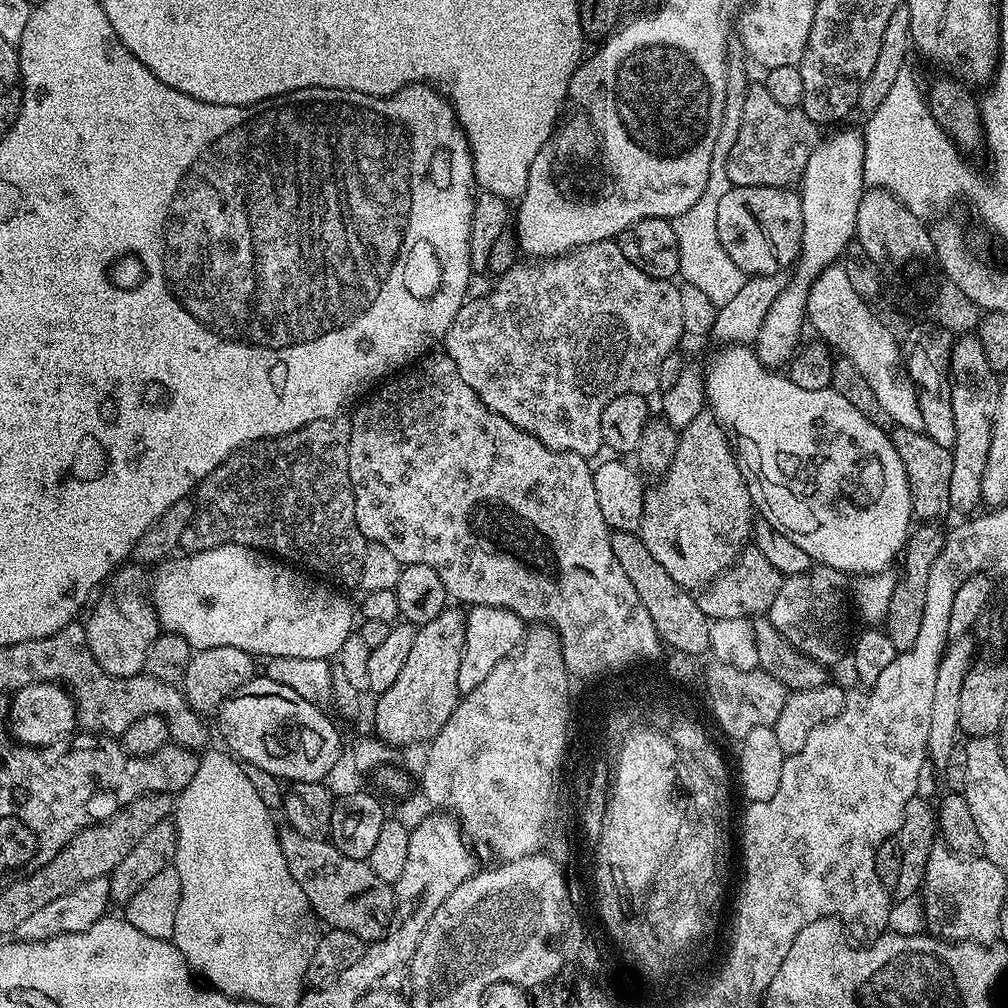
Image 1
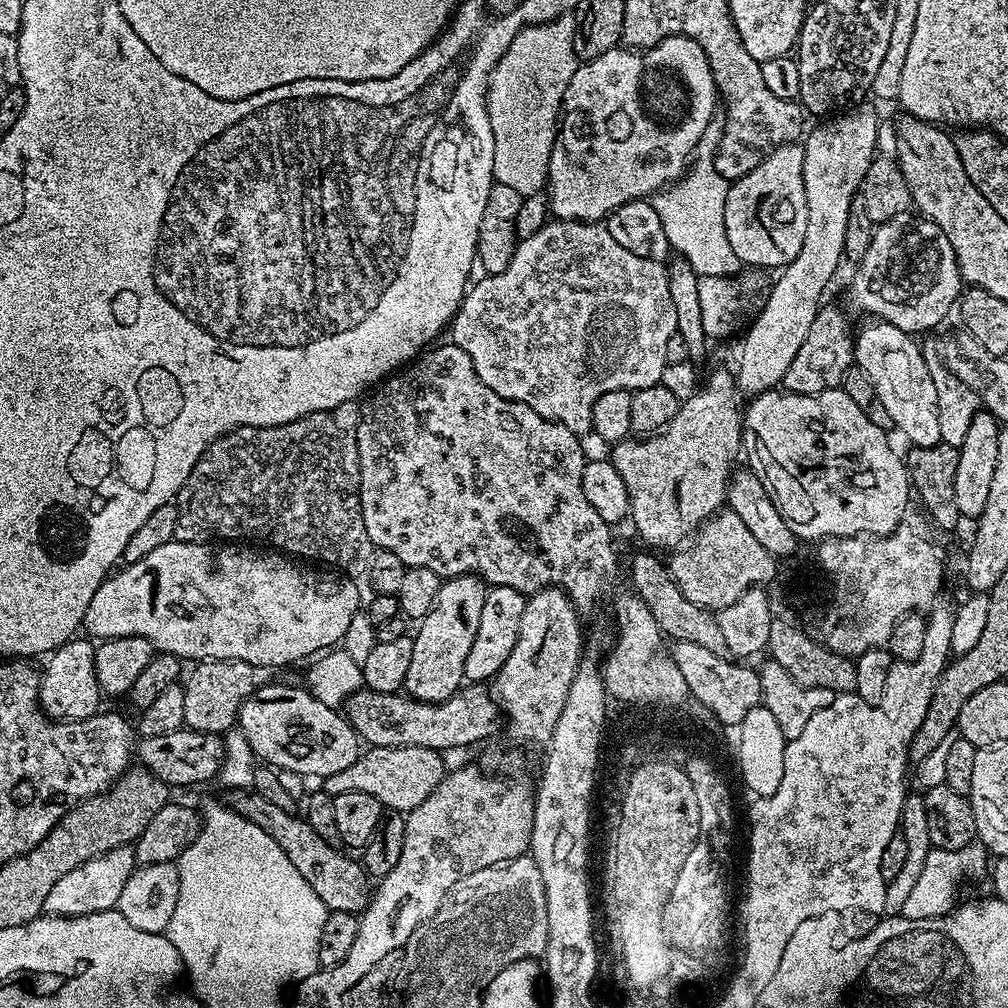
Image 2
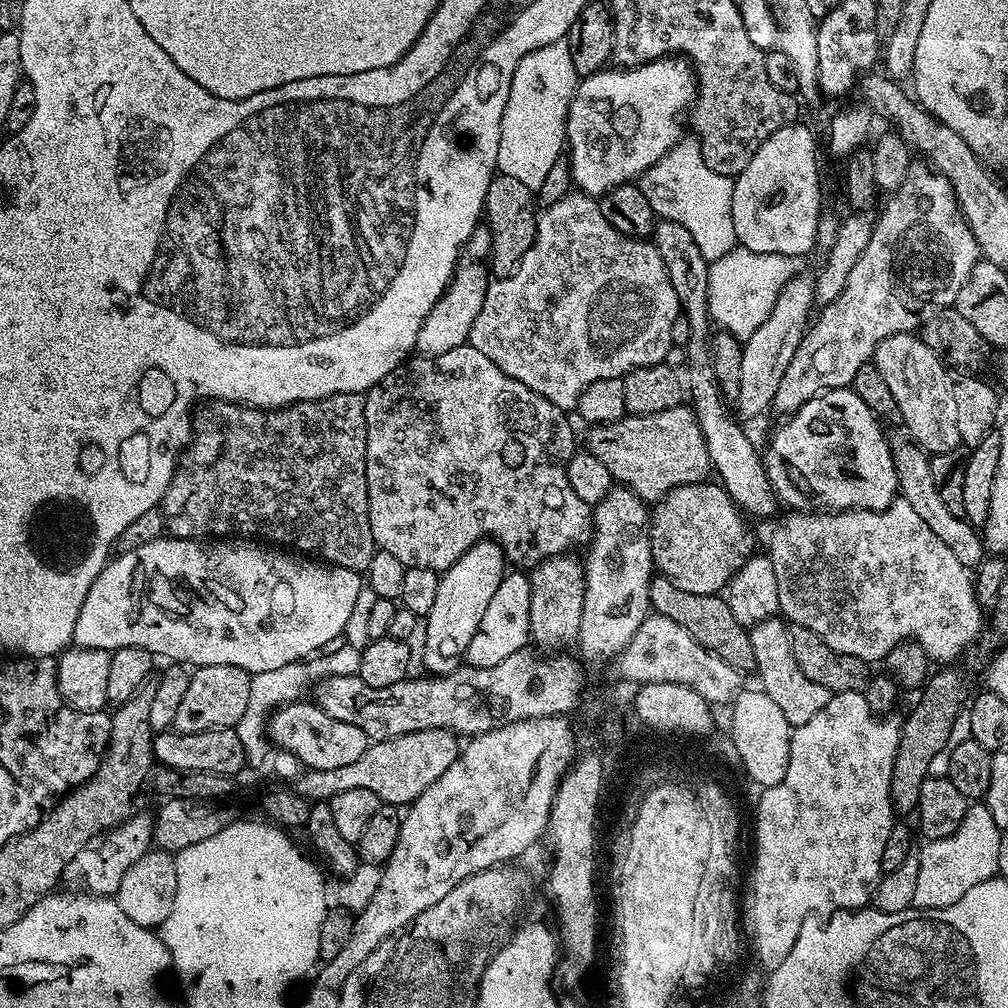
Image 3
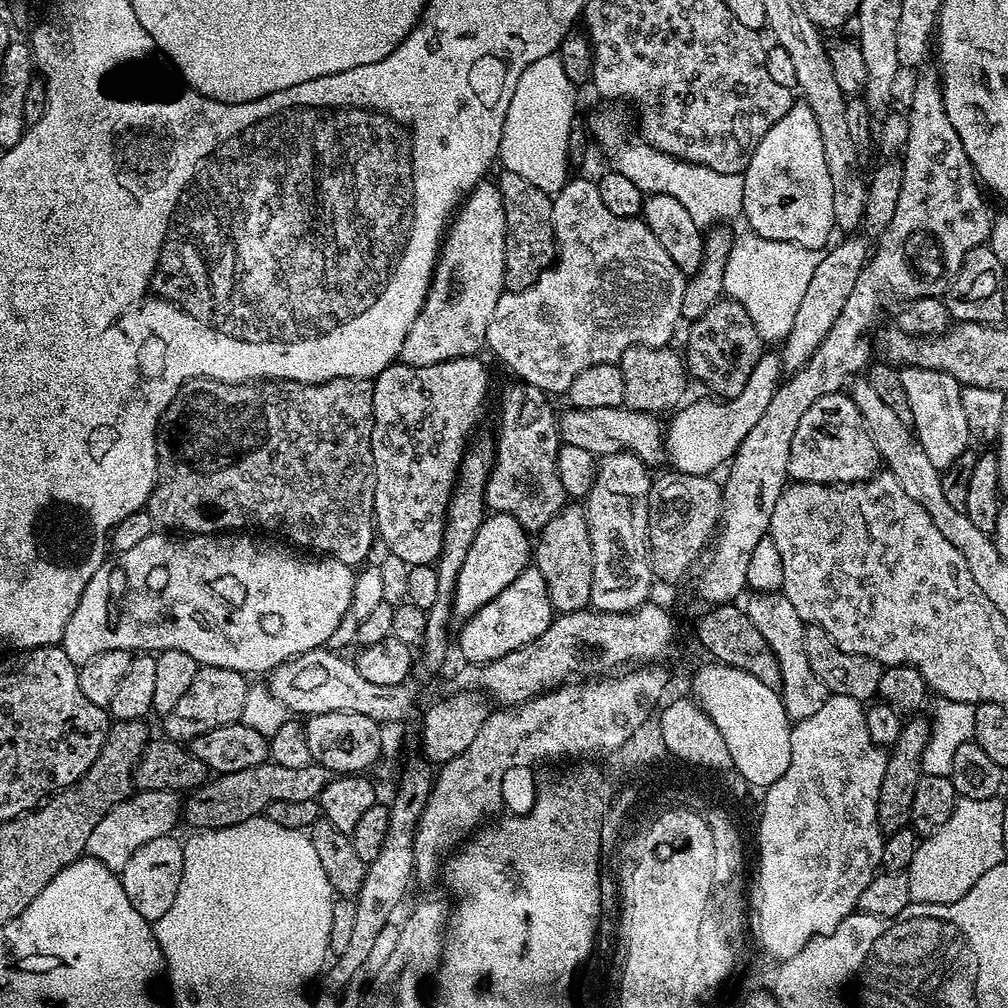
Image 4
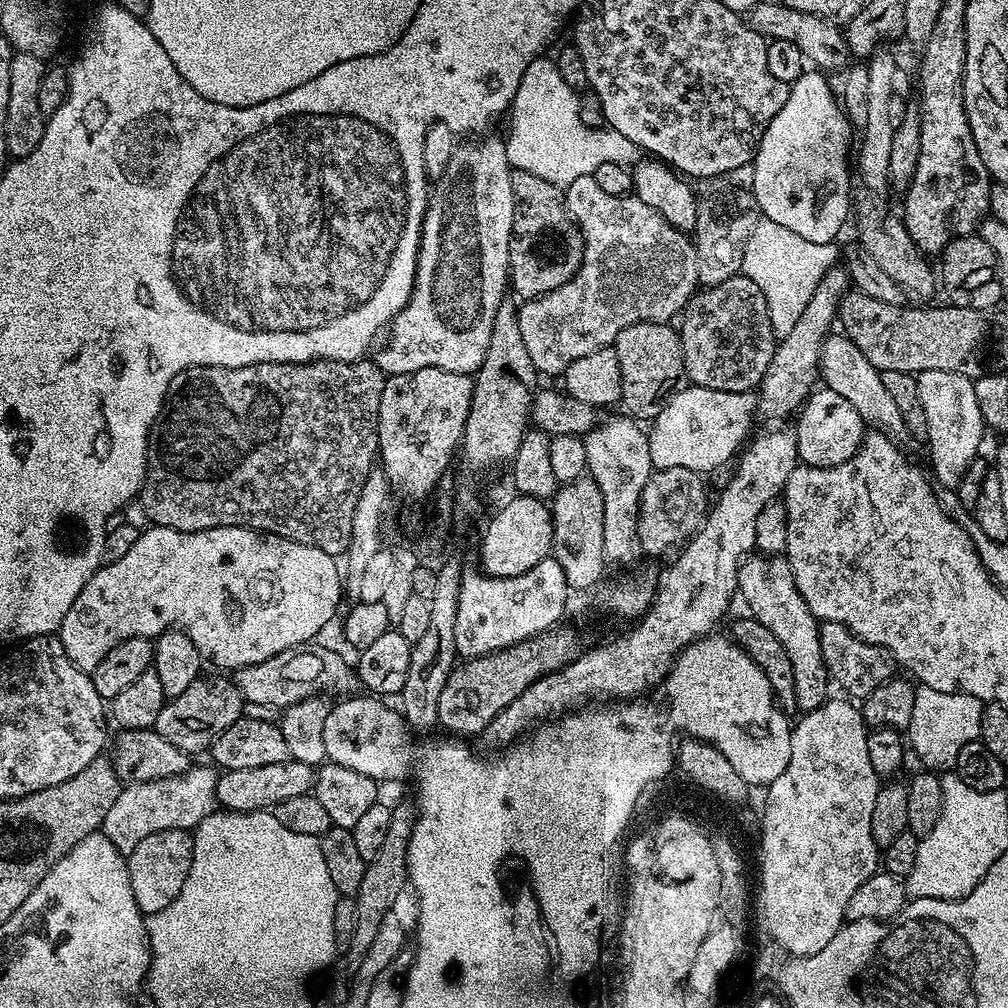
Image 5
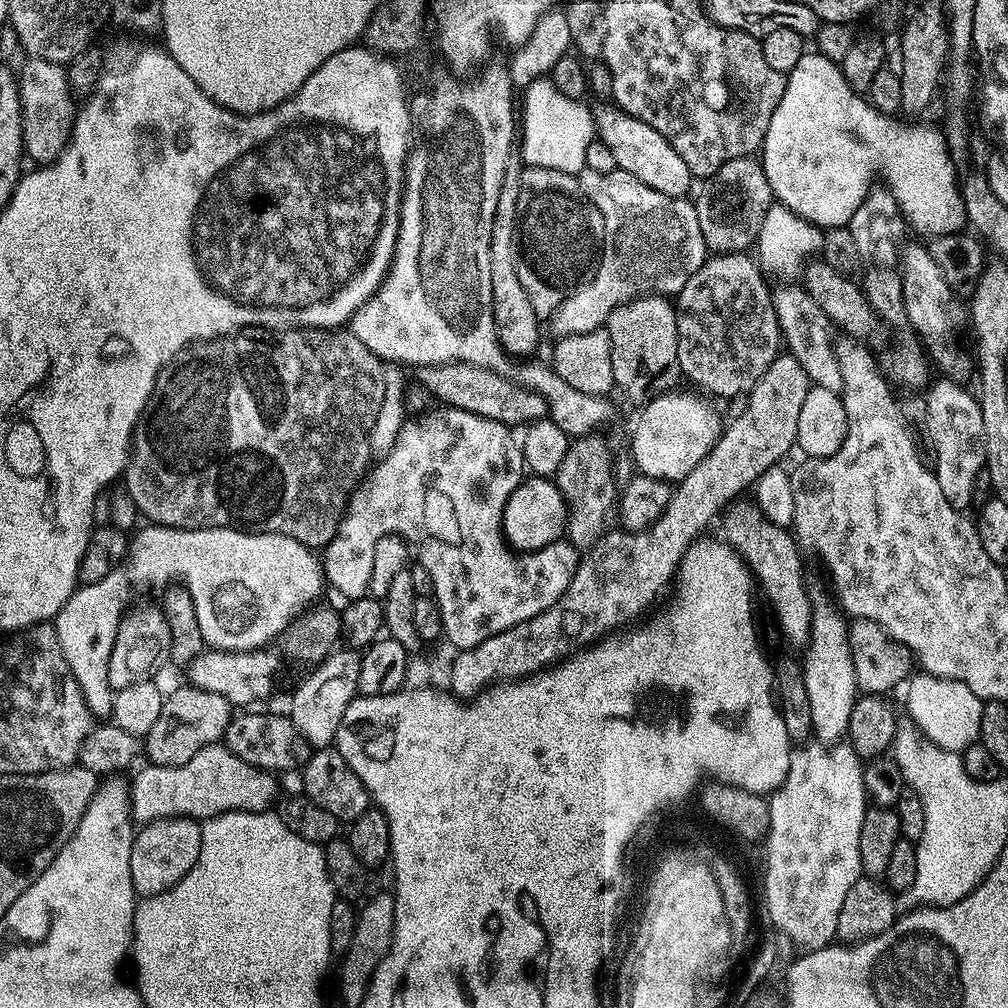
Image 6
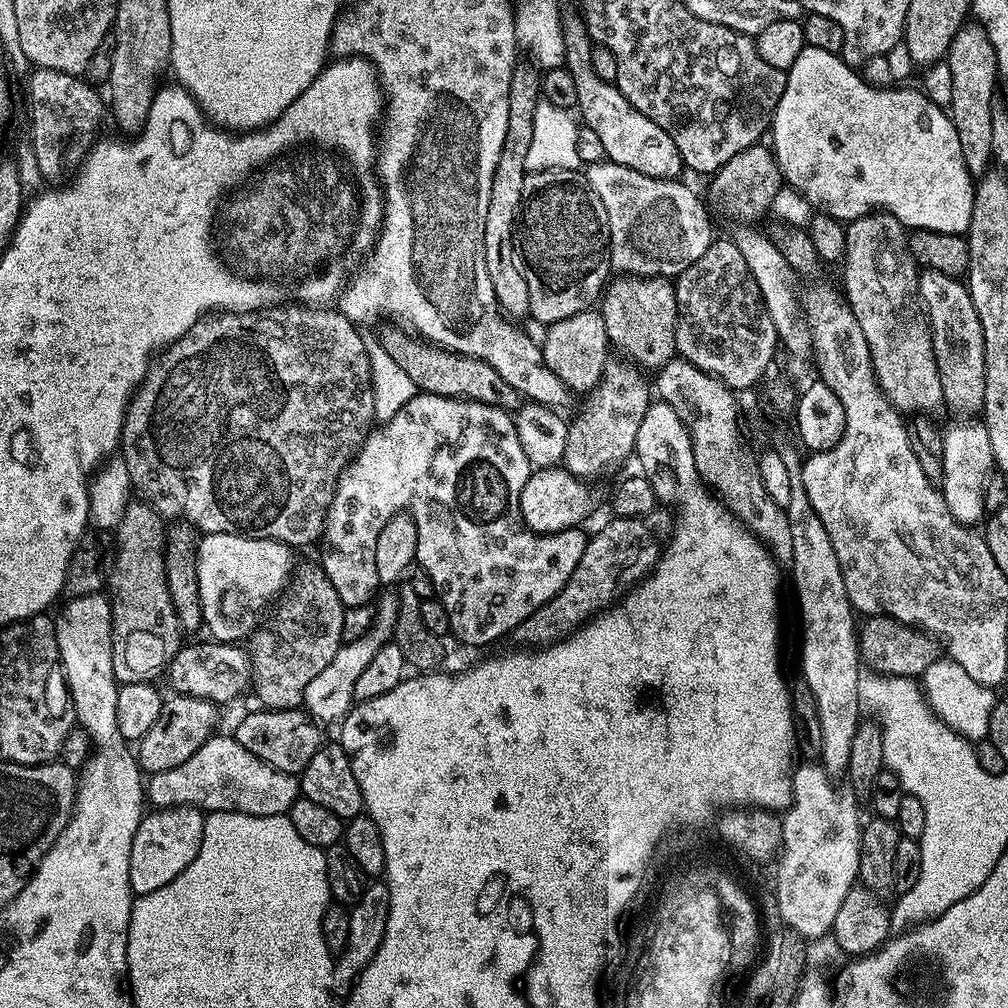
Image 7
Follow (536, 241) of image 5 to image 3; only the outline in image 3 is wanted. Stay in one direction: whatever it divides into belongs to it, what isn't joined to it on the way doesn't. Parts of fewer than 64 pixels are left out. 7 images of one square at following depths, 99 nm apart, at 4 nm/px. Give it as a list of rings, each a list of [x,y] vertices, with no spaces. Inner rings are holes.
[[[503,174],[492,177],[490,186],[486,190],[484,212],[486,213],[486,227],[492,235],[490,272],[493,277],[503,278],[514,275],[522,258],[536,241],[538,207],[536,208],[536,200],[532,196],[535,196],[533,189],[518,182],[518,178],[510,178]]]

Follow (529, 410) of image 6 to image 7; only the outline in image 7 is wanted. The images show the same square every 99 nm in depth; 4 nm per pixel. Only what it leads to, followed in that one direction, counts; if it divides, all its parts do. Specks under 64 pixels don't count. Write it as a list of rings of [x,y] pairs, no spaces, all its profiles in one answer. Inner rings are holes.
[[[384,328],[378,332],[380,345],[406,370],[406,375],[414,381],[414,386],[421,392],[438,394],[439,396],[450,396],[461,400],[473,400],[482,402],[486,406],[498,406],[505,410],[515,410],[520,407],[522,397],[490,362],[482,358],[467,356],[461,352],[450,352],[447,348],[431,343],[419,335],[407,336],[400,328]]]

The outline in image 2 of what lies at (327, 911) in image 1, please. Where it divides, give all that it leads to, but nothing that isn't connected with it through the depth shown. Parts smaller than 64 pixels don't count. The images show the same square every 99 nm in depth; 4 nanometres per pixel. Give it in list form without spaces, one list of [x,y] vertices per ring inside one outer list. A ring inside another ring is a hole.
[[[247,787],[228,788],[227,807],[238,813],[242,818],[254,822],[294,862],[294,868],[306,882],[310,882],[310,890],[322,898],[322,902],[328,908],[329,912],[354,912],[364,911],[370,899],[370,877],[364,870],[363,863],[359,859],[351,860],[347,851],[341,850],[336,844],[327,844],[322,837],[308,825],[307,819],[296,812],[287,812],[281,810],[279,806],[274,806],[274,802],[266,802],[262,794],[255,790],[249,790]],[[340,851],[340,852],[339,852]],[[348,855],[348,856],[347,856]]]

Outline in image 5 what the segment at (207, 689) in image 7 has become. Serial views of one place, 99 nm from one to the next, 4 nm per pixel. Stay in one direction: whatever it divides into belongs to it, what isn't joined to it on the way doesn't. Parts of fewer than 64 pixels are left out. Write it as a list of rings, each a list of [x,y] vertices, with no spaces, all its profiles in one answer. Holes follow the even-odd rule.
[[[289,650],[280,652],[276,656],[266,658],[257,664],[248,664],[246,667],[239,669],[235,673],[234,683],[236,689],[239,690],[241,696],[249,704],[257,704],[265,710],[278,708],[285,710],[291,707],[292,704],[302,703],[304,699],[310,697],[317,691],[316,683],[321,680],[328,688],[337,688],[338,691],[344,692],[351,686],[352,680],[354,684],[354,672],[343,655],[340,656],[336,652],[304,652],[308,650]]]

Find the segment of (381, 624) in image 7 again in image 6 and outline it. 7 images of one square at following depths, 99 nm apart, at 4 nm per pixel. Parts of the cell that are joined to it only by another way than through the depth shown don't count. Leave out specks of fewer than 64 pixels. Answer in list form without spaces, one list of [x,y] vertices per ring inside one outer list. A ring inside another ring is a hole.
[[[338,648],[330,652],[311,671],[313,672],[292,696],[288,714],[296,728],[314,748],[329,747],[336,738],[338,726],[346,707],[357,696],[361,655],[355,649]]]

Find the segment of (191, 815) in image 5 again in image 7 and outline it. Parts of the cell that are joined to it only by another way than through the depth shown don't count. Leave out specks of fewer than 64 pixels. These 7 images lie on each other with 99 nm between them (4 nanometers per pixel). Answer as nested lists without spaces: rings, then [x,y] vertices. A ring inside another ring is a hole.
[[[213,734],[209,736],[200,749],[182,766],[174,766],[174,770],[162,770],[161,772],[151,773],[146,780],[146,796],[149,801],[153,800],[156,808],[179,808],[187,806],[198,808],[207,814],[210,812],[241,812],[251,816],[282,816],[291,810],[294,802],[300,799],[300,781],[291,772],[280,772],[274,766],[262,762],[246,746],[242,746],[236,741],[235,735],[219,736]]]

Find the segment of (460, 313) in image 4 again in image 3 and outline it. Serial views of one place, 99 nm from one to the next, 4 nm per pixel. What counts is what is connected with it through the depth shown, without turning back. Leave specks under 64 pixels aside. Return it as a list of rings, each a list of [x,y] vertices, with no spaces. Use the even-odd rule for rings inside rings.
[[[476,227],[468,241],[464,243],[452,280],[440,295],[440,301],[432,307],[430,314],[422,322],[422,330],[418,334],[415,347],[415,351],[421,357],[446,354],[446,350],[454,350],[468,343],[468,335],[488,293],[490,268],[485,261],[489,259],[491,250],[492,235],[489,234],[487,227]],[[480,260],[484,260],[484,264]]]

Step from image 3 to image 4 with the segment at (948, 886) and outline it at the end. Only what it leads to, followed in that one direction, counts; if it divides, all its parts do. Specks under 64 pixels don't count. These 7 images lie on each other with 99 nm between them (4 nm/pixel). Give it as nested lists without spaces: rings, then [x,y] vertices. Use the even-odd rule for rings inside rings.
[[[957,799],[950,822],[932,836],[921,839],[906,873],[910,882],[910,898],[918,904],[953,904],[958,902],[994,866],[1005,859],[1006,841],[1002,838],[1002,818],[1006,808],[999,799]]]

